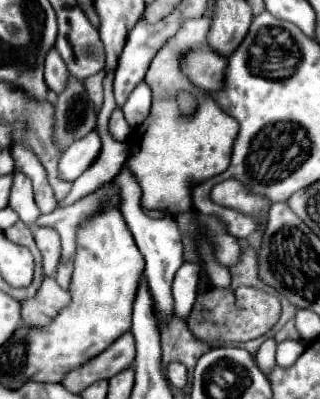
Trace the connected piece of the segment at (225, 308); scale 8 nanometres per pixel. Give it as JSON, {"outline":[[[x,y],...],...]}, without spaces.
{"outline":[[[211,287],[203,293],[197,293],[197,301],[191,311],[193,311],[191,319],[187,319],[189,331],[193,333],[195,339],[215,349],[227,343],[235,345],[235,343],[243,343],[265,335],[279,321],[281,303],[279,303],[279,297],[259,291],[255,287],[237,287],[237,291]]]}

